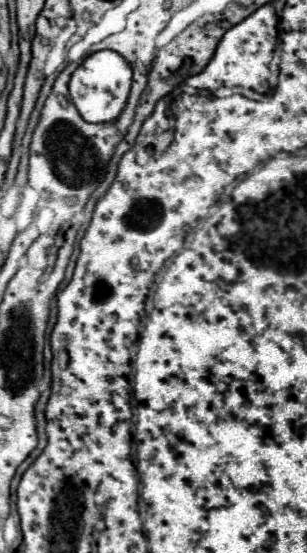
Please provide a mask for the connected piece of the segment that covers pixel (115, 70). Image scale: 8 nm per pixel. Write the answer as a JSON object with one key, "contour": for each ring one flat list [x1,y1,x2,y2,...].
{"contour":[[100,50,90,54,74,70,68,82,68,90,70,90,70,100,78,108,80,116,86,122,98,124,98,122,112,122,114,118,118,118,118,114,122,112,122,106,126,106,130,84,132,84,130,64,114,50]]}

